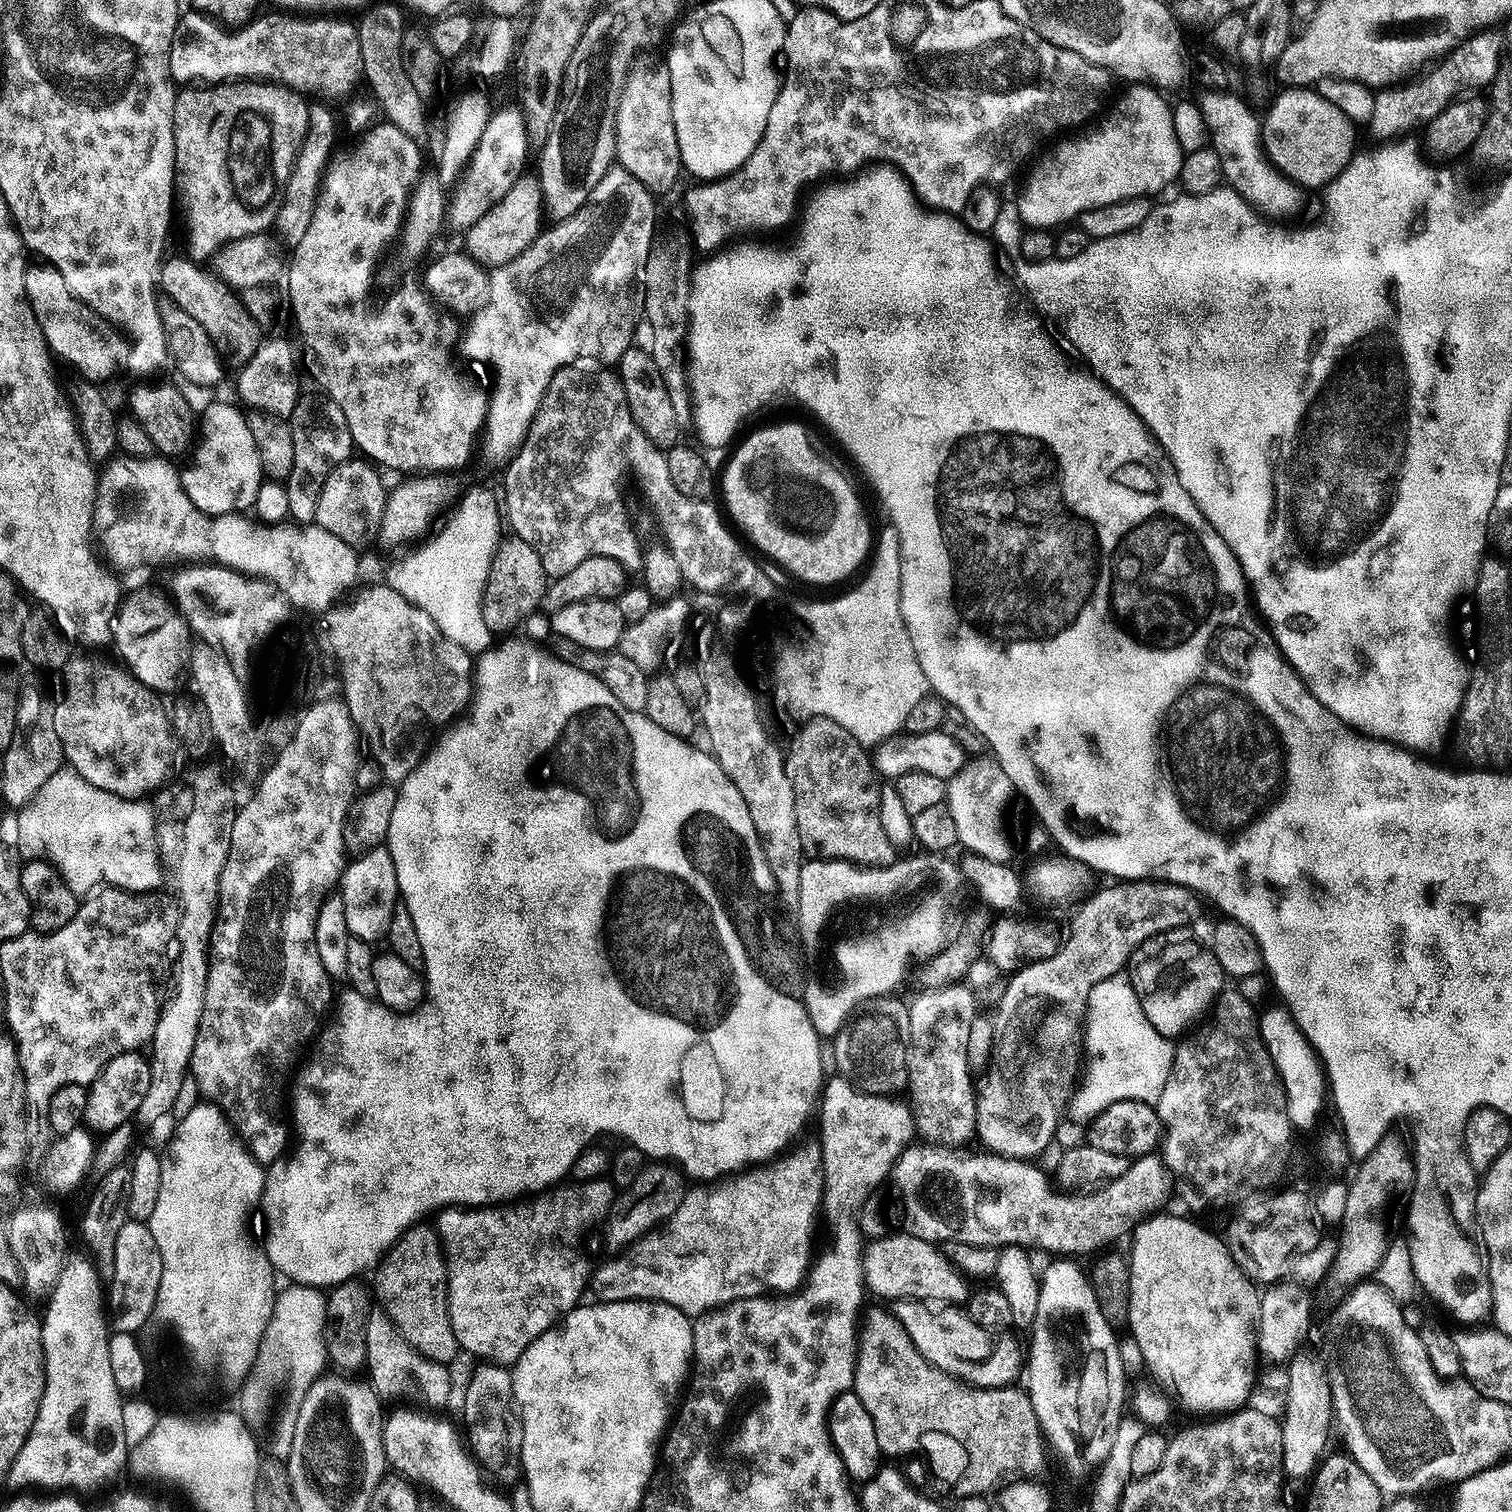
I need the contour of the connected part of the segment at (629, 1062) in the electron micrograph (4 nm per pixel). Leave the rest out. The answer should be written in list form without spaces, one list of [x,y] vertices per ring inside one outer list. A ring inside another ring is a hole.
[[[504,638],[504,639],[501,639],[501,640],[504,640],[504,641],[502,641],[502,642],[501,642],[501,644],[500,644],[500,641],[499,641],[499,642],[496,642],[496,643],[493,643],[493,645],[492,645],[492,647],[490,647],[490,648],[488,648],[488,649],[487,649],[487,650],[485,650],[485,652],[482,652],[482,653],[479,653],[479,656],[478,656],[478,659],[477,659],[477,660],[476,660],[476,661],[475,661],[475,664],[474,664],[474,668],[475,668],[475,672],[474,672],[474,695],[473,695],[473,697],[472,697],[472,703],[471,703],[471,705],[470,705],[470,713],[471,713],[471,712],[472,712],[472,717],[470,717],[470,718],[469,718],[469,720],[468,720],[468,721],[466,721],[466,722],[465,722],[465,724],[460,724],[460,723],[461,723],[461,722],[456,722],[456,723],[453,723],[453,724],[452,724],[452,725],[451,725],[451,727],[449,727],[449,728],[448,728],[448,729],[447,729],[447,731],[445,731],[445,732],[444,732],[444,733],[443,733],[443,735],[441,735],[441,736],[440,736],[440,737],[439,737],[439,739],[437,739],[437,740],[436,740],[436,741],[435,741],[435,743],[433,743],[433,745],[432,745],[432,747],[431,747],[431,749],[430,749],[430,751],[429,751],[429,752],[428,752],[428,753],[427,753],[427,755],[425,755],[425,756],[424,756],[424,758],[423,758],[423,760],[422,760],[422,763],[421,763],[421,764],[420,764],[420,765],[418,765],[418,767],[416,767],[416,769],[415,769],[415,770],[414,770],[414,771],[413,771],[413,772],[412,772],[412,773],[411,773],[411,774],[409,774],[409,775],[408,775],[408,777],[407,777],[407,779],[405,779],[405,780],[403,780],[403,781],[401,781],[401,782],[400,782],[400,783],[399,783],[399,786],[398,786],[398,795],[397,795],[397,798],[396,798],[396,801],[395,801],[395,802],[394,802],[394,814],[390,814],[390,830],[389,830],[389,831],[388,831],[388,839],[387,839],[387,841],[386,841],[386,847],[387,847],[387,850],[388,850],[388,853],[389,853],[389,854],[390,854],[390,858],[394,858],[394,870],[395,870],[395,871],[396,871],[396,873],[397,873],[397,874],[398,874],[398,882],[399,882],[399,883],[400,883],[400,900],[401,900],[401,901],[402,901],[402,903],[403,903],[403,904],[404,904],[404,905],[405,905],[405,906],[406,906],[406,910],[410,910],[410,918],[414,918],[414,930],[418,930],[418,942],[422,942],[422,958],[423,958],[423,959],[424,959],[424,966],[423,966],[423,969],[422,969],[422,979],[423,979],[423,981],[424,981],[424,983],[425,983],[425,985],[426,985],[426,987],[425,987],[425,990],[424,990],[424,997],[423,997],[423,999],[422,999],[422,1000],[421,1000],[421,1001],[420,1001],[420,1003],[419,1003],[419,1004],[417,1004],[417,1005],[416,1005],[416,1007],[415,1007],[415,1008],[413,1008],[413,1009],[412,1009],[412,1011],[411,1011],[411,1012],[401,1012],[401,1013],[398,1013],[398,1012],[393,1012],[393,1011],[391,1011],[391,1010],[379,1010],[379,1011],[380,1011],[380,1012],[367,1012],[367,1010],[361,1010],[361,1011],[360,1011],[360,1013],[358,1013],[358,1014],[348,1014],[348,1032],[329,1032],[329,1033],[327,1033],[327,1032],[325,1032],[325,1031],[324,1031],[324,1030],[323,1030],[323,1029],[321,1029],[321,1030],[320,1030],[320,1031],[319,1031],[319,1034],[318,1034],[318,1035],[317,1035],[317,1036],[316,1036],[316,1037],[315,1037],[315,1040],[314,1040],[314,1047],[313,1047],[313,1048],[312,1048],[312,1049],[311,1049],[311,1052],[312,1052],[312,1051],[313,1051],[313,1052],[312,1052],[312,1061],[310,1061],[310,1062],[309,1062],[309,1064],[304,1064],[304,1063],[301,1063],[301,1064],[300,1064],[300,1065],[299,1065],[299,1068],[298,1068],[298,1071],[297,1071],[297,1072],[296,1072],[296,1073],[295,1073],[295,1076],[294,1076],[294,1079],[293,1079],[293,1080],[292,1080],[292,1081],[291,1081],[291,1084],[290,1084],[290,1132],[291,1132],[291,1135],[292,1135],[292,1136],[293,1136],[293,1137],[294,1137],[294,1139],[293,1139],[293,1140],[292,1140],[292,1141],[291,1141],[291,1144],[290,1144],[290,1147],[289,1147],[289,1148],[288,1148],[288,1149],[287,1149],[287,1152],[286,1152],[286,1154],[285,1154],[285,1155],[283,1155],[283,1156],[281,1156],[281,1157],[280,1157],[280,1159],[278,1159],[278,1160],[275,1160],[275,1162],[273,1162],[273,1164],[269,1164],[269,1165],[267,1165],[267,1168],[266,1168],[266,1171],[265,1171],[265,1173],[264,1173],[264,1198],[263,1198],[263,1201],[262,1201],[262,1212],[263,1212],[263,1208],[264,1208],[264,1224],[265,1224],[265,1226],[266,1226],[266,1227],[268,1227],[268,1237],[266,1237],[266,1238],[265,1238],[265,1240],[262,1240],[262,1247],[263,1247],[263,1249],[264,1249],[264,1255],[265,1255],[265,1256],[267,1256],[267,1258],[268,1258],[268,1260],[269,1260],[269,1262],[271,1262],[271,1263],[272,1263],[272,1266],[273,1266],[273,1269],[275,1269],[275,1271],[276,1271],[276,1272],[277,1272],[277,1273],[279,1273],[279,1275],[280,1275],[280,1276],[281,1276],[281,1277],[283,1277],[283,1279],[284,1279],[284,1276],[285,1276],[285,1278],[286,1278],[286,1279],[288,1279],[288,1282],[291,1282],[291,1283],[292,1283],[292,1284],[303,1284],[303,1285],[304,1285],[304,1287],[306,1287],[306,1288],[318,1288],[318,1289],[321,1289],[321,1290],[328,1290],[328,1289],[331,1289],[331,1288],[332,1288],[332,1287],[333,1287],[333,1286],[335,1286],[335,1285],[338,1285],[338,1284],[345,1284],[345,1283],[347,1283],[347,1282],[352,1282],[352,1281],[355,1281],[355,1280],[356,1280],[356,1279],[357,1279],[357,1277],[359,1277],[359,1276],[356,1276],[356,1275],[358,1275],[358,1274],[359,1274],[359,1272],[362,1272],[362,1271],[364,1271],[364,1270],[365,1270],[365,1268],[368,1268],[368,1270],[372,1270],[372,1269],[375,1269],[375,1267],[376,1267],[376,1265],[377,1265],[377,1264],[379,1264],[379,1263],[380,1263],[380,1261],[381,1261],[381,1259],[382,1259],[382,1257],[383,1257],[383,1255],[384,1255],[384,1253],[385,1253],[385,1252],[387,1252],[387,1251],[388,1251],[388,1249],[389,1249],[389,1248],[391,1248],[391,1246],[392,1246],[392,1244],[393,1244],[393,1242],[394,1242],[394,1241],[396,1241],[396,1240],[397,1240],[397,1239],[398,1239],[398,1237],[399,1237],[399,1236],[401,1236],[401,1235],[402,1235],[402,1234],[403,1234],[403,1233],[404,1233],[404,1231],[405,1231],[405,1230],[407,1230],[407,1229],[408,1229],[408,1228],[410,1228],[410,1227],[412,1227],[412,1225],[413,1225],[413,1224],[415,1224],[415,1223],[417,1223],[417,1222],[420,1222],[420,1221],[423,1221],[423,1220],[424,1220],[424,1219],[425,1219],[425,1217],[427,1217],[427,1216],[424,1216],[424,1215],[426,1215],[426,1214],[427,1214],[427,1212],[432,1212],[432,1211],[434,1211],[434,1212],[433,1212],[433,1213],[435,1213],[435,1212],[436,1212],[436,1211],[437,1211],[437,1210],[443,1210],[443,1209],[445,1209],[445,1208],[447,1208],[447,1207],[449,1207],[449,1206],[499,1206],[499,1205],[501,1205],[501,1204],[503,1204],[503,1203],[505,1203],[505,1202],[516,1202],[516,1201],[519,1201],[519,1200],[520,1200],[520,1199],[521,1199],[521,1198],[528,1198],[528,1197],[531,1197],[531,1196],[532,1196],[532,1195],[533,1195],[533,1194],[539,1194],[539,1193],[542,1193],[542,1192],[547,1192],[547,1191],[549,1191],[549,1189],[551,1189],[551,1188],[552,1188],[552,1187],[553,1187],[553,1186],[556,1186],[556,1185],[559,1185],[559,1184],[560,1184],[560,1183],[561,1183],[561,1181],[563,1181],[563,1180],[564,1180],[564,1179],[565,1179],[565,1177],[567,1177],[567,1176],[568,1176],[568,1175],[569,1175],[569,1173],[571,1173],[571,1171],[572,1171],[572,1167],[573,1167],[573,1166],[574,1166],[574,1162],[575,1162],[575,1161],[576,1161],[576,1159],[577,1159],[577,1158],[578,1158],[578,1154],[582,1154],[582,1150],[583,1150],[583,1149],[584,1149],[584,1148],[587,1148],[587,1147],[589,1147],[589,1145],[591,1145],[591,1144],[592,1144],[592,1143],[593,1143],[593,1141],[595,1141],[595,1140],[592,1140],[592,1139],[594,1139],[594,1138],[595,1138],[595,1136],[600,1136],[600,1135],[602,1135],[602,1134],[603,1134],[603,1132],[617,1132],[617,1134],[618,1134],[618,1135],[620,1135],[620,1136],[621,1136],[621,1138],[622,1138],[622,1139],[624,1139],[624,1140],[621,1140],[621,1141],[624,1141],[624,1142],[627,1142],[627,1143],[628,1143],[628,1144],[629,1144],[629,1145],[631,1145],[631,1147],[633,1147],[633,1148],[636,1148],[636,1149],[637,1149],[637,1150],[638,1150],[638,1151],[640,1151],[640,1153],[642,1153],[642,1155],[643,1155],[643,1156],[645,1156],[645,1157],[646,1157],[646,1158],[647,1158],[647,1159],[648,1159],[648,1160],[649,1160],[649,1161],[652,1161],[652,1162],[667,1162],[667,1163],[668,1163],[668,1164],[669,1164],[669,1165],[672,1165],[672,1166],[675,1166],[675,1167],[676,1167],[676,1168],[677,1168],[677,1169],[679,1169],[679,1171],[680,1171],[680,1172],[681,1172],[681,1173],[683,1173],[683,1175],[684,1175],[684,1176],[685,1176],[685,1177],[687,1177],[687,1179],[688,1179],[688,1180],[689,1180],[689,1181],[691,1181],[691,1180],[690,1180],[690,1179],[692,1179],[692,1182],[715,1182],[715,1181],[717,1181],[717,1180],[719,1180],[719,1179],[721,1179],[721,1178],[728,1178],[728,1177],[730,1177],[730,1176],[732,1176],[732,1175],[733,1175],[733,1174],[736,1174],[736,1173],[739,1173],[739,1172],[740,1172],[740,1171],[741,1171],[741,1170],[748,1170],[748,1169],[751,1169],[751,1168],[752,1168],[752,1167],[753,1167],[753,1166],[760,1166],[760,1165],[763,1165],[763,1164],[764,1164],[764,1163],[765,1163],[765,1162],[772,1162],[772,1161],[774,1161],[774,1160],[776,1160],[776,1159],[777,1159],[777,1157],[779,1157],[779,1156],[780,1156],[780,1155],[781,1155],[781,1153],[783,1153],[783,1152],[784,1152],[784,1151],[785,1151],[785,1149],[783,1149],[783,1148],[784,1148],[784,1147],[786,1147],[786,1146],[787,1146],[787,1144],[788,1144],[788,1143],[790,1143],[790,1142],[791,1142],[791,1140],[792,1140],[792,1139],[794,1139],[794,1138],[795,1138],[795,1136],[796,1136],[796,1135],[798,1135],[798,1134],[799,1134],[799,1132],[800,1132],[800,1131],[802,1131],[802,1130],[803,1130],[803,1128],[804,1128],[804,1127],[806,1127],[806,1126],[807,1126],[807,1124],[808,1124],[808,1119],[810,1119],[810,1118],[811,1118],[811,1116],[812,1116],[812,1119],[813,1119],[813,1116],[814,1116],[814,1113],[815,1113],[815,1112],[816,1112],[816,1111],[817,1111],[817,1108],[818,1108],[818,1101],[819,1101],[819,1099],[820,1099],[820,1097],[821,1097],[821,1095],[822,1095],[822,1089],[823,1089],[823,1087],[824,1087],[824,1085],[825,1085],[825,1083],[826,1083],[826,1075],[825,1075],[825,1076],[824,1076],[824,1056],[823,1056],[823,1054],[822,1054],[822,1053],[820,1053],[820,1044],[822,1044],[822,1038],[821,1038],[821,1037],[820,1037],[820,1036],[819,1036],[819,1035],[818,1035],[818,1033],[817,1033],[817,1032],[816,1032],[816,1031],[815,1031],[815,1030],[814,1030],[814,1026],[813,1026],[813,1025],[812,1025],[812,1023],[811,1023],[811,1022],[810,1022],[810,1018],[809,1018],[809,1017],[808,1017],[808,1012],[807,1012],[807,1011],[806,1011],[806,1010],[805,1010],[805,1008],[804,1008],[804,1002],[803,1002],[803,999],[800,999],[800,998],[797,998],[797,997],[795,997],[795,996],[787,996],[787,995],[786,995],[786,994],[782,994],[782,993],[781,993],[781,992],[779,992],[779,991],[778,991],[778,989],[777,989],[777,988],[775,988],[775,987],[774,987],[774,985],[773,985],[773,984],[771,984],[771,982],[769,982],[769,980],[766,980],[766,979],[764,979],[764,977],[763,977],[763,975],[762,975],[762,974],[761,974],[761,972],[760,972],[760,970],[759,970],[759,969],[758,969],[758,968],[756,968],[756,966],[755,966],[755,965],[754,965],[754,961],[752,961],[752,960],[751,960],[751,959],[750,959],[750,958],[746,958],[746,957],[745,957],[745,951],[744,951],[744,950],[742,950],[742,942],[741,942],[741,941],[740,941],[740,940],[739,940],[739,936],[738,936],[738,934],[737,934],[737,933],[736,933],[736,930],[735,930],[735,928],[733,928],[733,927],[731,927],[731,926],[730,926],[730,925],[729,925],[729,922],[728,922],[728,920],[725,920],[725,918],[724,918],[724,909],[723,909],[723,906],[722,906],[722,903],[721,903],[721,901],[720,901],[720,899],[717,899],[717,895],[715,895],[715,894],[714,894],[714,889],[713,889],[713,887],[709,887],[709,885],[708,885],[708,881],[709,881],[709,880],[710,880],[710,877],[708,877],[708,876],[702,876],[702,875],[701,875],[701,872],[700,872],[700,871],[697,871],[697,872],[692,872],[692,864],[684,864],[684,860],[685,860],[685,859],[686,859],[686,847],[685,847],[685,848],[676,848],[676,824],[680,824],[680,825],[681,825],[681,826],[682,826],[682,818],[680,818],[680,816],[684,816],[684,808],[716,808],[716,817],[717,817],[717,818],[718,818],[718,814],[720,814],[720,810],[722,810],[722,808],[724,808],[724,810],[728,810],[728,812],[732,812],[732,814],[734,814],[734,816],[736,816],[736,822],[738,822],[738,824],[740,824],[740,826],[736,826],[736,828],[735,828],[735,830],[733,830],[733,832],[732,832],[732,833],[731,833],[731,835],[734,835],[734,836],[736,836],[736,837],[737,837],[737,838],[739,838],[739,840],[744,840],[744,848],[746,848],[746,847],[749,847],[749,848],[751,848],[751,849],[752,849],[752,850],[753,850],[753,851],[754,851],[754,852],[756,852],[756,851],[759,851],[759,849],[760,849],[760,840],[759,840],[759,838],[757,838],[757,837],[756,837],[756,831],[755,831],[755,830],[754,830],[754,818],[750,818],[750,810],[746,810],[746,802],[742,802],[742,794],[738,794],[738,786],[734,786],[734,782],[730,782],[730,778],[726,778],[726,770],[722,770],[722,766],[721,766],[721,765],[720,765],[720,764],[719,764],[719,762],[718,762],[718,761],[716,761],[716,758],[715,758],[715,756],[713,756],[713,755],[712,755],[712,753],[711,753],[711,751],[708,751],[708,750],[705,750],[705,749],[704,749],[704,748],[703,748],[703,747],[701,747],[701,748],[702,748],[702,749],[700,749],[700,748],[695,748],[695,746],[694,746],[694,745],[692,745],[692,744],[688,744],[688,743],[692,743],[692,742],[689,742],[689,741],[688,741],[688,740],[687,740],[687,739],[685,739],[685,737],[683,737],[683,736],[675,736],[675,735],[674,735],[674,734],[670,734],[670,733],[669,733],[669,732],[667,732],[667,731],[666,731],[666,730],[662,730],[662,726],[654,726],[654,722],[650,722],[650,718],[649,718],[649,717],[648,717],[648,716],[646,716],[646,715],[644,715],[644,713],[643,713],[643,712],[635,712],[635,711],[634,711],[634,710],[626,710],[626,706],[622,706],[622,702],[618,702],[618,698],[614,698],[614,694],[610,694],[610,690],[606,690],[606,686],[605,686],[605,685],[604,685],[604,684],[603,684],[603,683],[601,683],[601,681],[600,681],[600,677],[599,677],[599,675],[596,675],[596,674],[593,674],[593,673],[592,673],[592,676],[591,676],[591,674],[590,674],[590,673],[588,673],[588,672],[587,672],[587,670],[586,670],[586,669],[584,669],[584,668],[579,668],[579,666],[578,666],[578,665],[576,665],[576,664],[567,664],[567,662],[566,662],[566,661],[564,661],[564,660],[559,660],[559,658],[558,658],[558,657],[556,657],[556,656],[551,656],[551,654],[550,654],[550,653],[548,653],[548,652],[543,652],[543,650],[542,650],[542,649],[544,649],[544,648],[543,648],[543,647],[541,647],[541,645],[540,645],[540,644],[539,644],[539,643],[533,643],[533,642],[532,642],[532,641],[530,641],[530,640],[529,640],[529,639],[527,639],[527,638],[519,638],[519,639],[520,639],[520,640],[508,640],[508,639],[512,639],[512,638]]]

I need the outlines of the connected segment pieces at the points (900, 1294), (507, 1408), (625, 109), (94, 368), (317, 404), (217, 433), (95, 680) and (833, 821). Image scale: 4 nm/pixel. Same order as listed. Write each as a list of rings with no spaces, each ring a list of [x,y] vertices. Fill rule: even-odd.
[[[903,1230],[873,1239],[864,1250],[864,1283],[867,1291],[893,1300],[919,1300],[939,1302],[944,1306],[960,1306],[968,1300],[969,1281],[952,1264],[937,1245],[922,1238],[914,1238]],[[968,1283],[968,1284],[967,1284]],[[940,1300],[940,1301],[932,1301]]]
[[[480,1362],[477,1365],[464,1388],[463,1431],[466,1433],[466,1444],[476,1457],[476,1463],[493,1481],[501,1480],[507,1486],[512,1486],[522,1474],[522,1426],[520,1414],[516,1411],[512,1374],[507,1367],[491,1362]]]
[[[632,74],[628,77],[615,120],[615,150],[619,167],[632,174],[652,195],[666,194],[675,186],[682,176],[682,165],[667,76],[646,78]]]
[[[55,270],[48,272],[29,271],[26,280],[28,300],[42,326],[49,350],[57,361],[65,360],[74,371],[88,382],[108,380],[119,368],[125,367],[129,341],[105,316],[99,316],[90,306],[83,304],[66,286],[66,278]]]
[[[302,394],[294,406],[290,423],[294,434],[294,466],[290,466],[290,474],[284,484],[288,499],[288,516],[297,525],[307,526],[316,519],[318,498],[322,494],[322,486],[326,486],[326,478],[330,478],[330,474],[342,462],[353,459],[354,445],[350,426],[346,426],[346,414],[342,414],[342,410],[338,410],[338,406],[334,406],[334,402],[323,394],[317,394],[317,396]]]
[[[220,400],[210,405],[204,416],[202,412],[198,420],[198,439],[190,452],[192,461],[180,472],[180,481],[190,502],[207,516],[224,516],[227,512],[240,514],[251,509],[260,485],[266,480],[258,458],[258,446],[254,446],[254,437],[250,434],[248,417],[233,404]]]
[[[69,655],[62,669],[64,693],[52,708],[50,728],[57,734],[67,767],[102,790],[124,796],[127,800],[135,800],[155,793],[169,779],[167,776],[172,768],[172,751],[177,751],[178,744],[174,739],[169,713],[166,708],[164,712],[164,704],[160,701],[163,699],[138,682],[127,667],[116,664],[91,660],[88,656]]]
[[[816,716],[813,720],[805,720],[799,725],[800,728],[792,736],[788,748],[784,752],[784,769],[786,770],[786,778],[790,778],[790,790],[794,790],[794,818],[798,826],[798,838],[800,839],[800,850],[805,857],[819,858],[822,860],[847,860],[851,863],[870,868],[879,868],[885,864],[894,864],[898,859],[898,849],[891,844],[886,838],[886,833],[882,828],[881,819],[879,817],[879,796],[880,789],[877,782],[872,781],[874,777],[874,764],[870,759],[869,753],[860,745],[853,736],[846,730],[842,730],[842,726],[838,726],[836,722],[830,722]]]

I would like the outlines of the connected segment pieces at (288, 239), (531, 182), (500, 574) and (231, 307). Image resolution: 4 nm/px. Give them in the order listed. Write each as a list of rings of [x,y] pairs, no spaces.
[[[312,102],[308,105],[308,129],[304,135],[304,141],[300,143],[300,151],[296,153],[292,173],[286,182],[284,201],[276,215],[275,235],[282,238],[283,243],[288,246],[302,242],[310,226],[310,220],[314,218],[316,203],[320,198],[320,188],[324,185],[324,173],[328,171],[328,165],[334,159],[332,151],[336,148],[336,116],[328,105],[331,103],[320,103],[324,104]]]
[[[525,174],[506,190],[506,194],[478,222],[474,222],[463,233],[464,244],[469,256],[477,260],[479,264],[489,269],[498,270],[502,265],[510,263],[522,250],[526,250],[536,241],[536,237],[542,231],[544,218],[546,219],[546,205],[544,202],[544,191],[540,185],[540,177],[536,174]]]
[[[514,534],[501,539],[494,558],[490,562],[490,574],[484,587],[482,618],[493,634],[508,634],[511,628],[519,629],[528,615],[540,608],[540,600],[548,589],[550,577],[542,570],[542,558],[530,542],[522,542]]]
[[[169,255],[160,266],[159,287],[163,295],[174,301],[190,318],[194,318],[210,334],[214,346],[220,351],[221,357],[229,365],[242,366],[258,350],[262,339],[260,325],[250,318],[246,306],[240,301],[239,295],[225,280],[220,279],[215,271],[206,269],[187,255]]]

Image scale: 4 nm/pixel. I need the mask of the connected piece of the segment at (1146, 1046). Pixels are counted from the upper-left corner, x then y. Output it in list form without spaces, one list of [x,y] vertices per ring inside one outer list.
[[[1127,975],[1111,976],[1109,980],[1092,985],[1082,1036],[1086,1041],[1087,1055],[1089,1052],[1096,1061],[1093,1062],[1092,1069],[1088,1073],[1087,1071],[1083,1073],[1082,1083],[1073,1091],[1070,1116],[1072,1112],[1074,1119],[1086,1122],[1099,1115],[1111,1103],[1122,1102],[1126,1099],[1134,1099],[1155,1106],[1162,1094],[1162,1086],[1166,1086],[1166,1078],[1172,1069],[1174,1044],[1169,1037],[1158,1034],[1158,1030],[1150,1026],[1146,1014],[1142,1014],[1142,1006],[1134,994],[1132,983],[1129,982]]]

